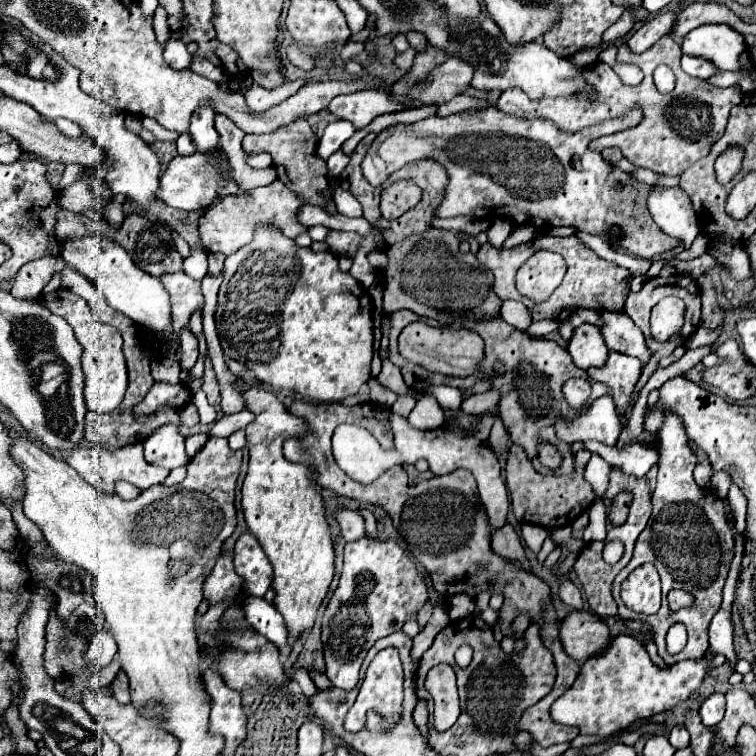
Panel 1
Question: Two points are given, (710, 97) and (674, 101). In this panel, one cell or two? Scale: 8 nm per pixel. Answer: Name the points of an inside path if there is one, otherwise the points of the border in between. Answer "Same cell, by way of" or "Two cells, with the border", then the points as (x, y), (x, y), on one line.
Same cell, by way of (692, 96)

